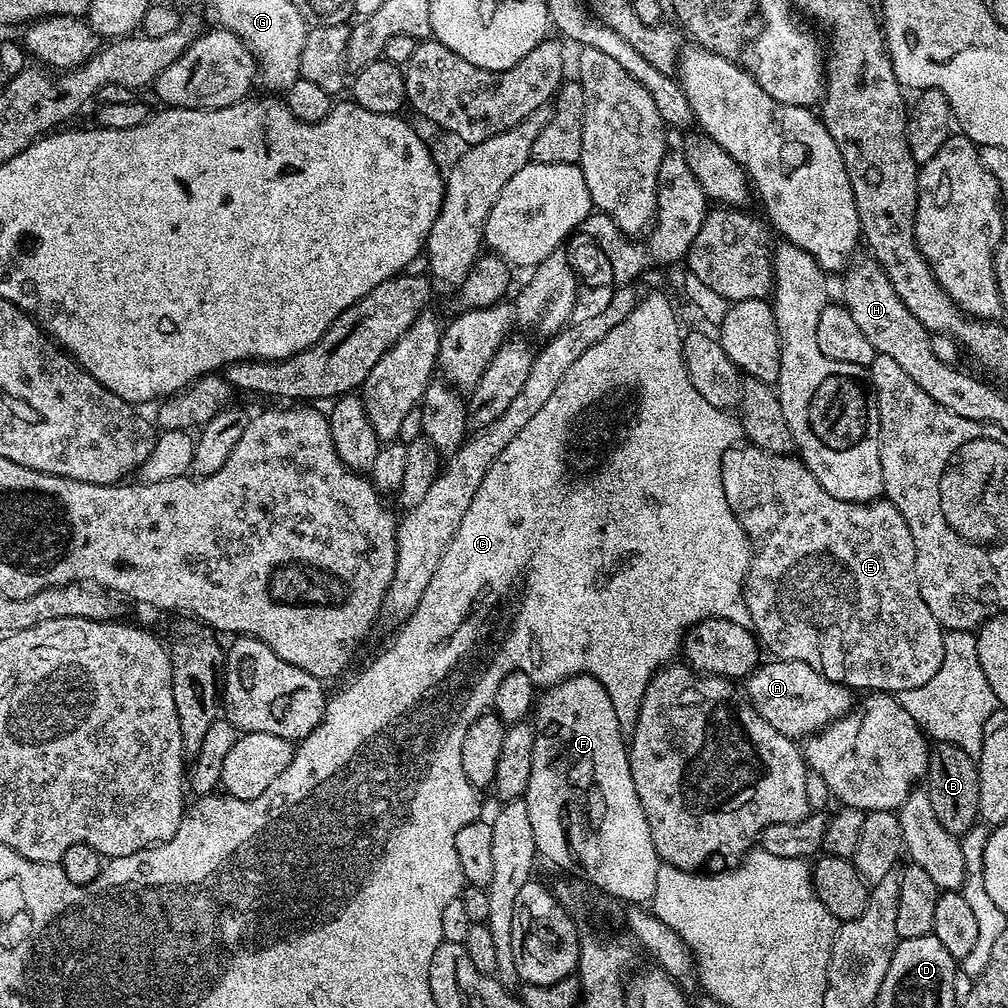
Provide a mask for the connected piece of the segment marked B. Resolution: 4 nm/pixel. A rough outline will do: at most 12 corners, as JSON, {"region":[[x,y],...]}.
{"region":[[937,743],[926,791],[954,837],[980,820],[977,757]]}

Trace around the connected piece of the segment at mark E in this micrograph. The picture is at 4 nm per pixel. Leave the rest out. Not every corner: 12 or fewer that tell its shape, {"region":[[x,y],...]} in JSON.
{"region":[[792,454],[722,458],[761,645],[853,690],[942,666],[914,538]]}

